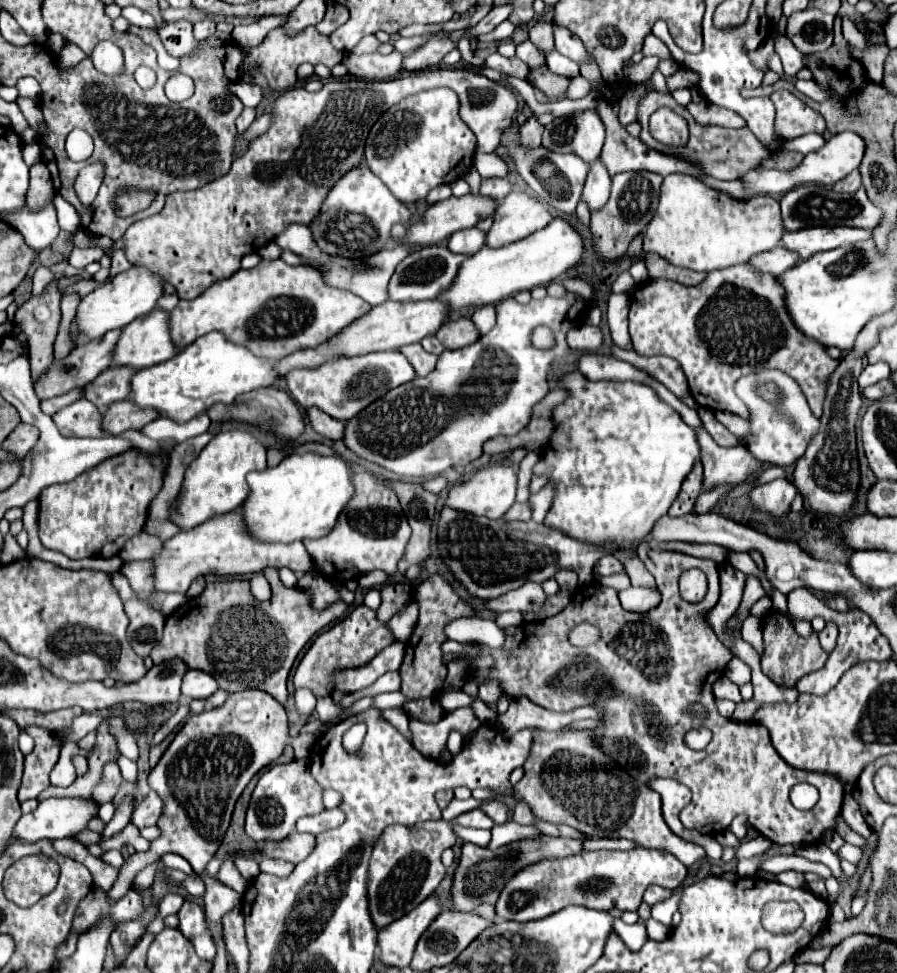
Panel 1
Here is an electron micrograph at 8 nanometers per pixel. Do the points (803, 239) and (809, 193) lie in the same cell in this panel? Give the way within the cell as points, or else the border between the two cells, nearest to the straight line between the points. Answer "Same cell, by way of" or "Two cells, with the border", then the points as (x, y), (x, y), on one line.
Two cells, with the border (785, 232), (795, 232), (798, 230), (802, 230), (802, 228), (811, 228), (818, 226), (847, 226), (850, 228), (863, 228), (866, 230), (871, 230)

